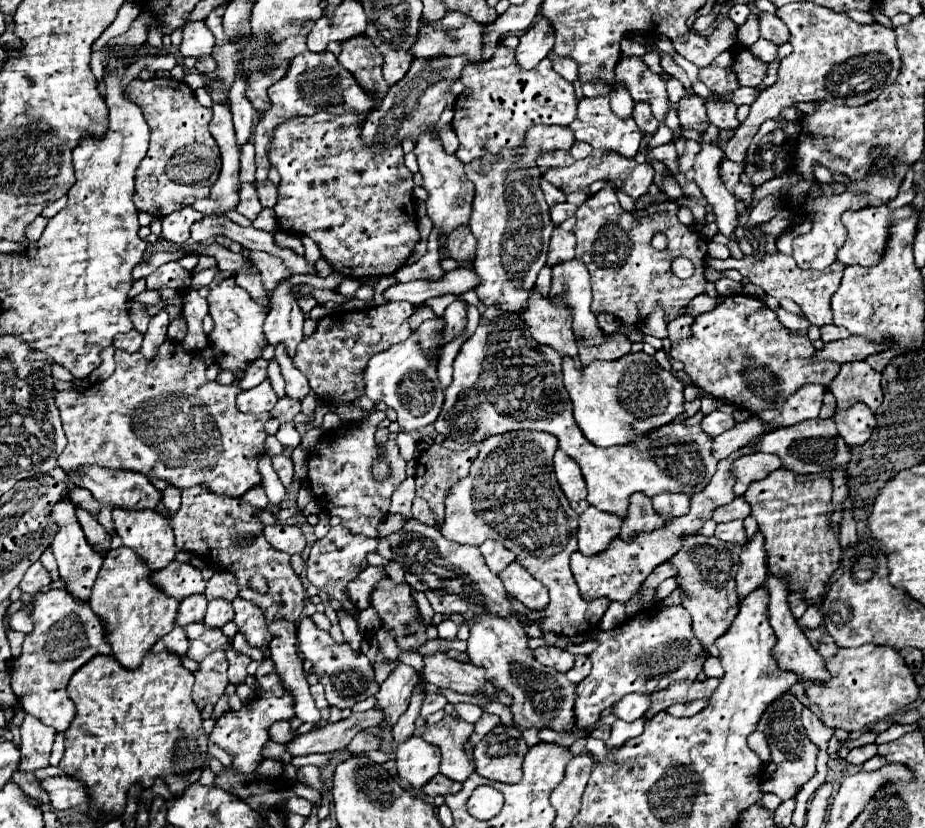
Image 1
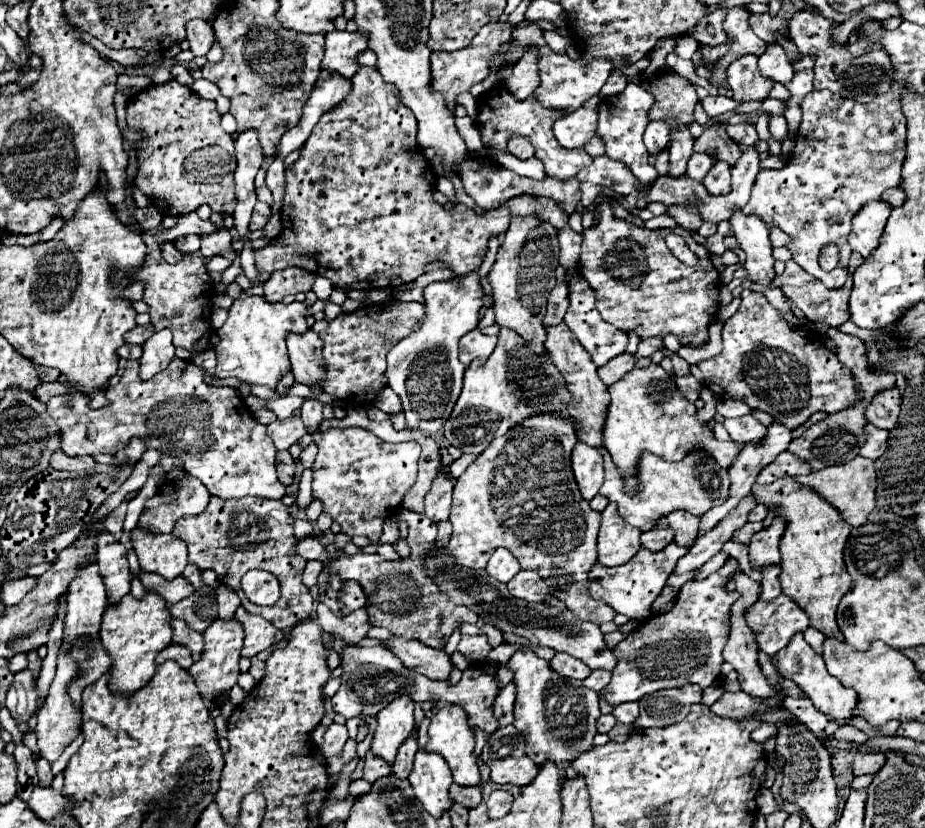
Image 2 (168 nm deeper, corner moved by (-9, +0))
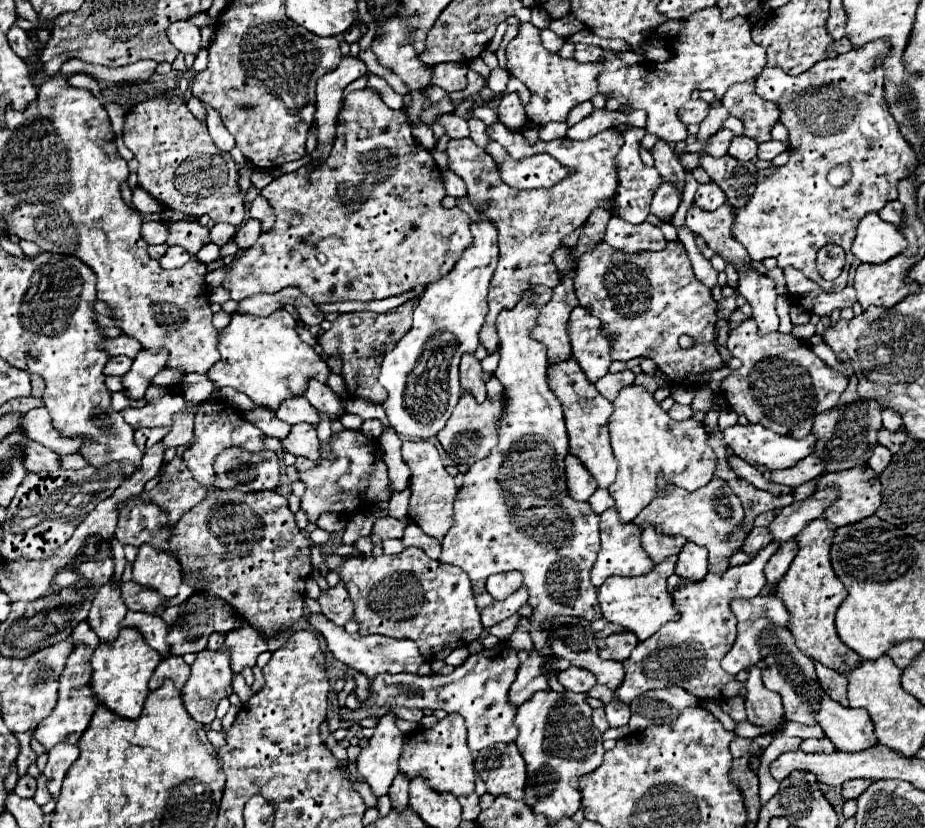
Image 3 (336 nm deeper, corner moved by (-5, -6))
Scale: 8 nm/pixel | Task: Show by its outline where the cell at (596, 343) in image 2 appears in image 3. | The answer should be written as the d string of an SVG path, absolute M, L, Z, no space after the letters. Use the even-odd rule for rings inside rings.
M576 306L568 320L568 338L572 342L572 354L578 360L580 368L584 370L590 382L602 378L610 364L610 346L608 338L602 334L602 324L588 312L588 308Z

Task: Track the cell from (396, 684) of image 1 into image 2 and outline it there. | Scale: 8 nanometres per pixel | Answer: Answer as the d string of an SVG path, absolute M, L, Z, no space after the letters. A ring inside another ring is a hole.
M396 698L396 702L388 704L388 708L384 708L376 716L378 726L370 748L374 756L386 760L388 764L394 762L398 748L414 728L412 710L414 710L414 702L410 698Z

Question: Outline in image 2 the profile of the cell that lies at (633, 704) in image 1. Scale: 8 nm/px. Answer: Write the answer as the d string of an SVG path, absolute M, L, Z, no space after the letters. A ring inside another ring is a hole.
M628 702L628 704L620 704L620 706L614 706L614 716L618 722L624 722L624 724L632 724L636 718L638 718L638 702Z

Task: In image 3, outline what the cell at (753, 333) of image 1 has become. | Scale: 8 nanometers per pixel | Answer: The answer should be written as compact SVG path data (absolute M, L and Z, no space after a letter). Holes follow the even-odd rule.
M752 318L730 330L726 348L742 362L742 366L732 370L720 384L728 408L744 414L752 424L794 436L794 440L810 434L814 418L834 408L848 384L848 378L822 362L804 340L782 332L760 336Z

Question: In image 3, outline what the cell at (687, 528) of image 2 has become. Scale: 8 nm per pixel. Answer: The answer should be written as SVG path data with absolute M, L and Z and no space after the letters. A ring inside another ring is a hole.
M686 542L684 548L678 554L676 562L676 574L686 578L686 580L702 580L706 576L706 566L708 566L708 552L706 548L700 548L698 544Z

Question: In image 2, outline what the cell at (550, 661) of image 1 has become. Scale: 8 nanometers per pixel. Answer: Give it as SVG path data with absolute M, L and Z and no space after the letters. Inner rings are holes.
M558 652L558 654L552 658L550 666L552 666L558 674L562 674L562 676L566 676L566 678L576 678L576 680L586 680L586 678L590 676L590 672L592 672L588 666L584 666L584 662L576 660L576 658L572 658L570 654L564 654L564 652Z

